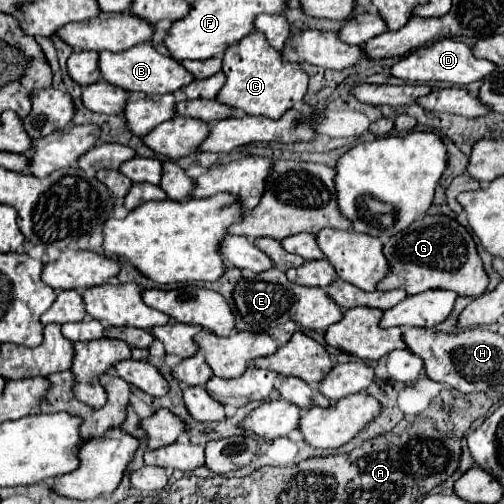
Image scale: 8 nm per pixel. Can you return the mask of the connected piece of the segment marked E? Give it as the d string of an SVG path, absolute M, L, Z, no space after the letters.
M278 268L264 270L260 274L244 274L232 292L232 300L238 314L248 326L246 330L250 332L270 332L270 328L288 320L300 324L302 328L324 332L330 324L336 324L342 318L342 310L332 302L332 298L328 298L324 288L308 288L294 284Z

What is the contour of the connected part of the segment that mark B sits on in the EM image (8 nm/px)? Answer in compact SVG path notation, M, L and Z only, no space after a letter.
M150 42L146 44L136 44L130 50L124 52L100 52L98 58L98 68L100 68L100 76L104 82L124 88L126 92L144 92L144 94L172 94L184 86L188 86L194 78L188 70L184 70L184 66L176 60L172 60L170 56L158 54L154 50L154 46Z

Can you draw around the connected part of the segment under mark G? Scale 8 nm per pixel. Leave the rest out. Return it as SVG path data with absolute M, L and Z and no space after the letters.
M448 216L416 218L408 230L392 236L384 244L382 252L388 258L390 274L380 280L376 290L402 288L408 294L420 294L424 290L452 290L458 296L476 298L484 294L488 286L488 276L482 268L472 234Z

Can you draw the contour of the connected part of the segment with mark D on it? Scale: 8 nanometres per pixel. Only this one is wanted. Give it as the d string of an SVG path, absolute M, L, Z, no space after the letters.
M444 38L444 40L436 40L430 46L422 46L414 52L410 52L408 56L400 58L392 68L390 74L408 82L452 82L452 84L470 84L476 80L486 78L490 72L494 70L494 64L488 60L478 60L472 56L470 48L460 42L460 40L452 40L452 38Z

